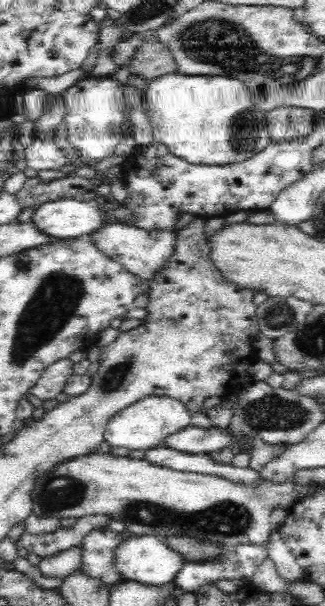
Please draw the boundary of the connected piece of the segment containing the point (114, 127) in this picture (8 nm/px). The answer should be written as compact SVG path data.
M86 75L65 89L62 95L68 111L64 122L67 123L66 132L70 144L88 159L98 161L111 156L123 138L123 123L126 122L123 115L124 88L111 76L97 78Z

